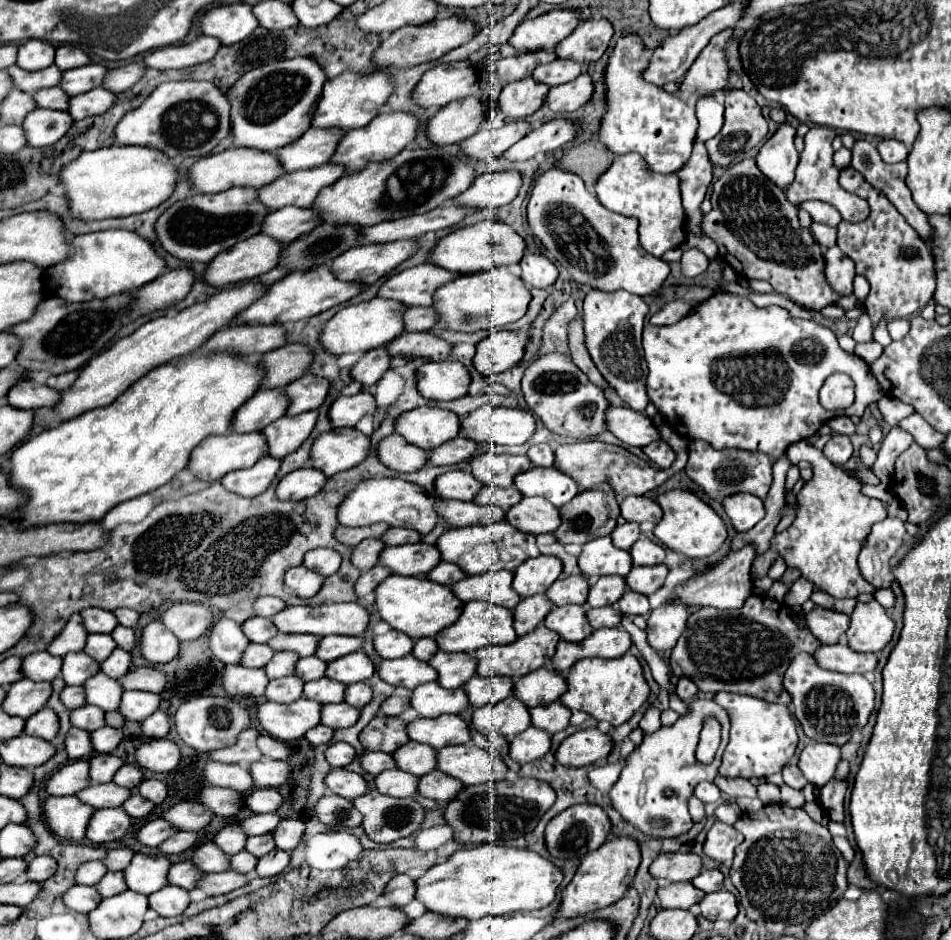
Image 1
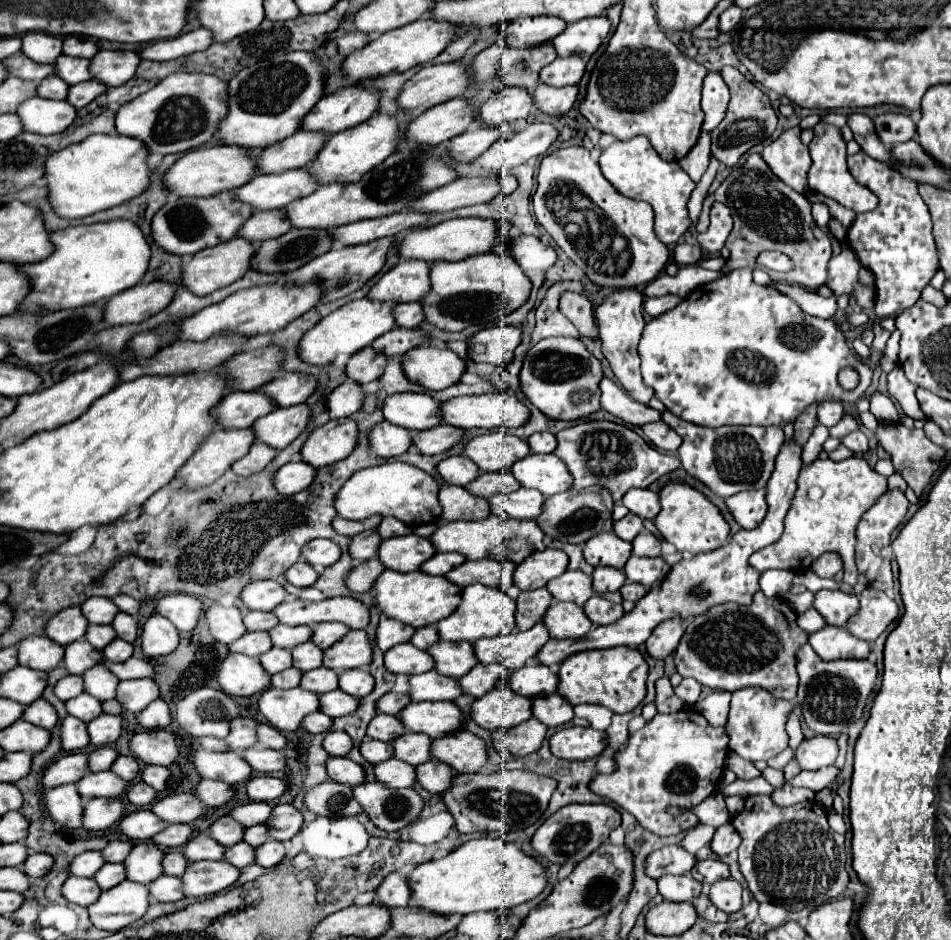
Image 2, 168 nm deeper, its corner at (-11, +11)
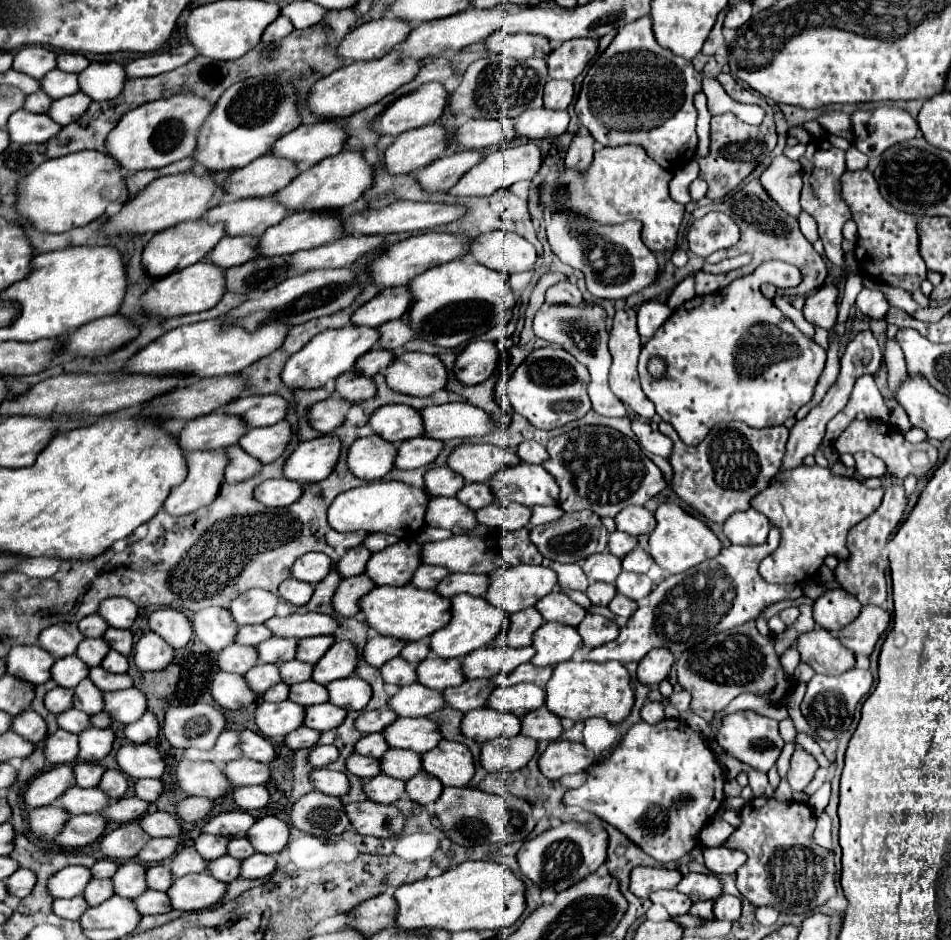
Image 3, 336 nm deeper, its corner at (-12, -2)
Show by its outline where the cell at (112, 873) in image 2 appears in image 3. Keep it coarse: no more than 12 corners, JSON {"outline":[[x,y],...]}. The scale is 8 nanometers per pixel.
{"outline":[[91,879],[83,889],[87,905],[95,907],[113,895],[111,879]]}

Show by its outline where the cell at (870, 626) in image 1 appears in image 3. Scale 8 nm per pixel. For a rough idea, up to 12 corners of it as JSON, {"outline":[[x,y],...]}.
{"outline":[[865,605],[839,631],[839,641],[855,655],[871,655],[889,625],[889,613]]}

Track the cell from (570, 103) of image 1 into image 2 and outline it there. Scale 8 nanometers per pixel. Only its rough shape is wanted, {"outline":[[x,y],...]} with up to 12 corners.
{"outline":[[540,84],[534,102],[548,114],[566,114],[578,86]]}

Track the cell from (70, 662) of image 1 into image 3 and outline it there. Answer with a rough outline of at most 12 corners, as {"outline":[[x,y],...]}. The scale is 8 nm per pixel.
{"outline":[[75,655],[57,659],[51,679],[73,689],[89,673]]}

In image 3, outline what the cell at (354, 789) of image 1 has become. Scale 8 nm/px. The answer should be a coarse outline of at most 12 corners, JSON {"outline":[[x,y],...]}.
{"outline":[[325,767],[311,771],[317,791],[341,797],[349,791],[345,773]]}

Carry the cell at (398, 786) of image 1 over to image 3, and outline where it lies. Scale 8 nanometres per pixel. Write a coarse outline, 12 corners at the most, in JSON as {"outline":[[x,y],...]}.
{"outline":[[381,773],[365,783],[369,801],[391,805],[405,783]]}

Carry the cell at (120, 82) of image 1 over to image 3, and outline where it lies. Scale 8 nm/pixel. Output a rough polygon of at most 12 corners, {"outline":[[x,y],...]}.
{"outline":[[91,63],[79,73],[93,101],[117,97],[125,83],[119,63]]}

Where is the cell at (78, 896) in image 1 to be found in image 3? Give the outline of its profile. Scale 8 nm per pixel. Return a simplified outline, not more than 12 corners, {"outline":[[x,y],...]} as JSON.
{"outline":[[83,897],[55,899],[53,913],[77,921],[87,909]]}

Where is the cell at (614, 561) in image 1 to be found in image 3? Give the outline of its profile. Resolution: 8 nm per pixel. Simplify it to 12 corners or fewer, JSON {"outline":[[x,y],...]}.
{"outline":[[609,551],[587,557],[583,571],[591,581],[613,583],[621,559]]}

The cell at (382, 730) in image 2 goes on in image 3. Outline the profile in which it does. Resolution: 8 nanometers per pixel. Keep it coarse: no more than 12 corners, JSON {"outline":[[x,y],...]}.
{"outline":[[381,733],[363,735],[355,753],[383,757],[389,749]]}

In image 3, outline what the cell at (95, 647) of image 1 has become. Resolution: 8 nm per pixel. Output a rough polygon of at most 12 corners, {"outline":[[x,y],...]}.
{"outline":[[83,639],[75,655],[87,665],[101,665],[109,645],[103,639]]}

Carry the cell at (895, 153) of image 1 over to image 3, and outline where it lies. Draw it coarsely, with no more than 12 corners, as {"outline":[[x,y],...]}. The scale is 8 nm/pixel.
{"outline":[[897,107],[857,109],[853,147],[879,157],[917,135],[917,121]]}

